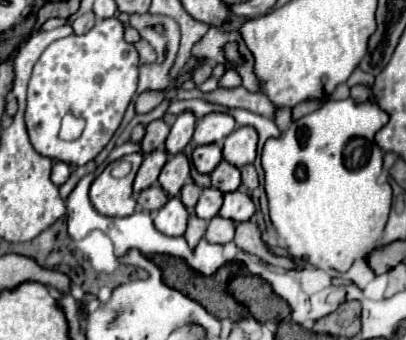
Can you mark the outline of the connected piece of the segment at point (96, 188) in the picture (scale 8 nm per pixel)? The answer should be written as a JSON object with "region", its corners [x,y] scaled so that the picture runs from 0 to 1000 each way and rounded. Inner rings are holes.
{"region":[[[315,453],[296,476],[320,482],[320,506],[305,518],[281,518],[281,482],[266,482],[256,506],[227,541],[227,606],[256,635],[320,635],[335,624],[335,588],[325,576],[325,535],[350,482],[350,453]]]}

